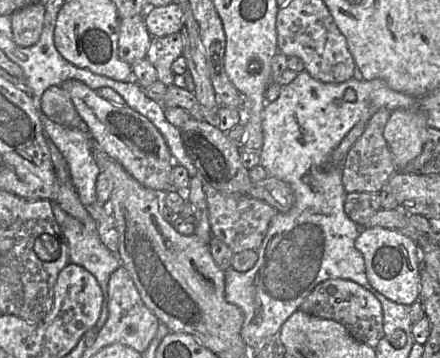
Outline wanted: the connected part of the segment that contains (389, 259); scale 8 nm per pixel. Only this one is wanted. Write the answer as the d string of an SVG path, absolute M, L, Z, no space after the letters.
M379 226L363 227L354 242L363 255L365 273L369 284L387 299L403 305L411 305L420 296L420 252L409 237Z

